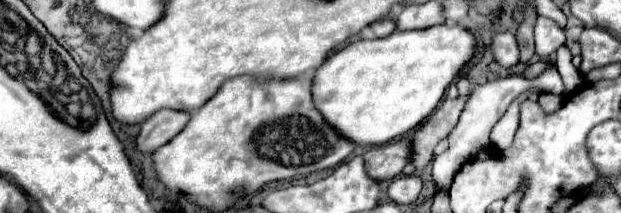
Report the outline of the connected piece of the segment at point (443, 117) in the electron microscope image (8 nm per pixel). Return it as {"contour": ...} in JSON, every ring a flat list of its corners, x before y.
{"contour":[[469,94,459,96,455,100,445,98,427,118,425,126,421,126,421,130,413,132,413,164,417,170,425,168,427,162,433,158,433,150,435,146,445,140,451,130,457,126,459,114,463,110,463,106,467,104,465,100,469,98]]}

